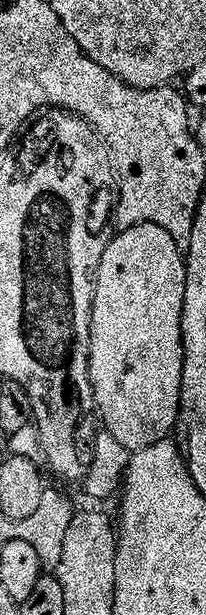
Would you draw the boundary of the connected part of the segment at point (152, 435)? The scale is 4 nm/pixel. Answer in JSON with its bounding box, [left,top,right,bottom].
[90,223,188,454]

